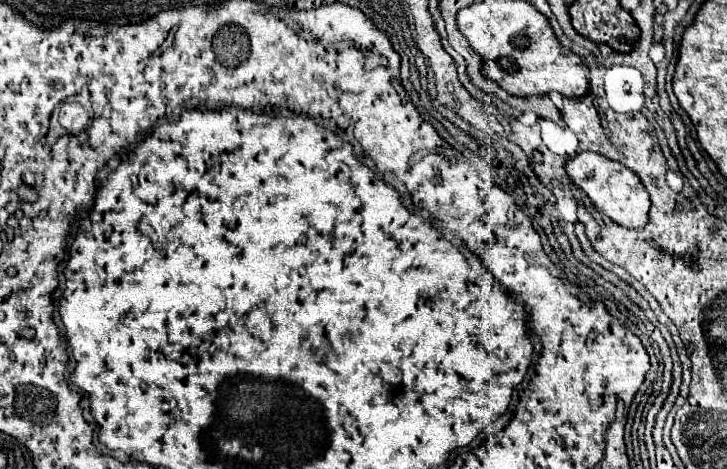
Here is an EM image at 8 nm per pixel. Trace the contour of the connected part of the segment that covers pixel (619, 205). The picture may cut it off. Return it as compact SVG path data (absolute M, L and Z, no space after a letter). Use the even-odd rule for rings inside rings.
M594 151L578 153L574 159L570 159L566 163L566 169L568 169L568 175L572 177L572 181L582 191L586 191L586 195L594 201L594 205L600 211L604 211L608 217L612 217L612 221L616 221L618 225L628 227L628 229L638 229L648 223L650 195L648 195L646 187L642 185L640 177L632 169L622 167L622 163L602 157Z

